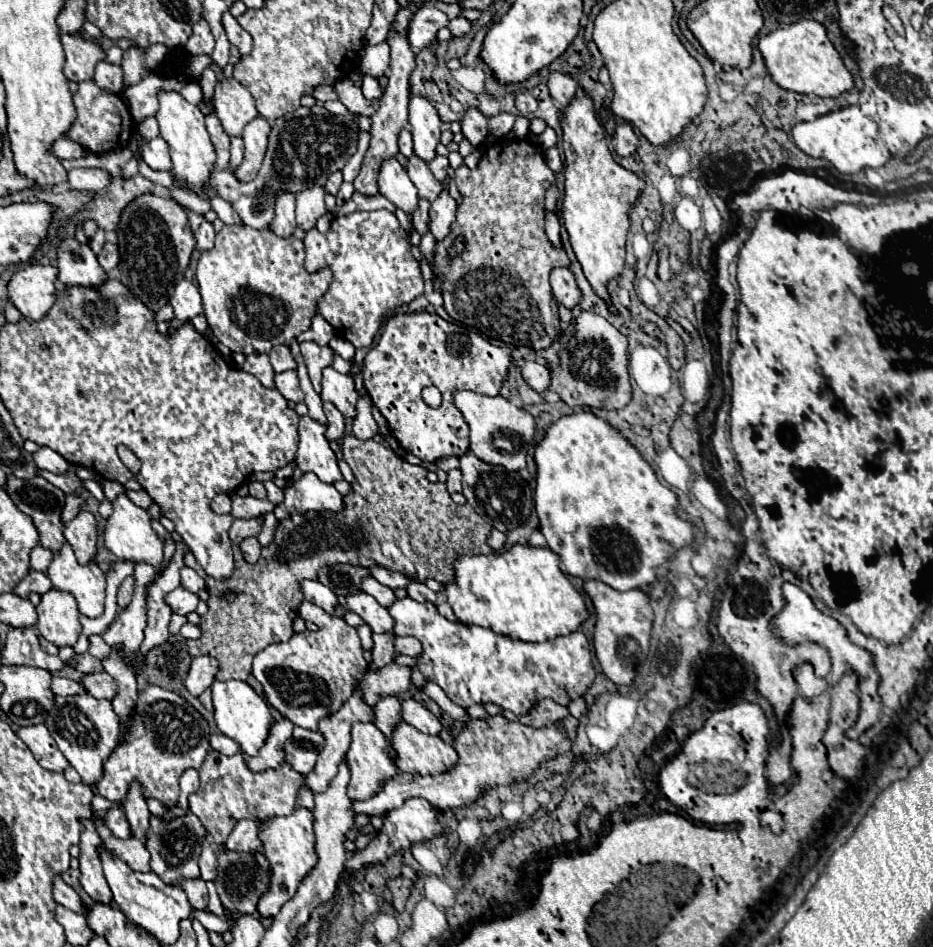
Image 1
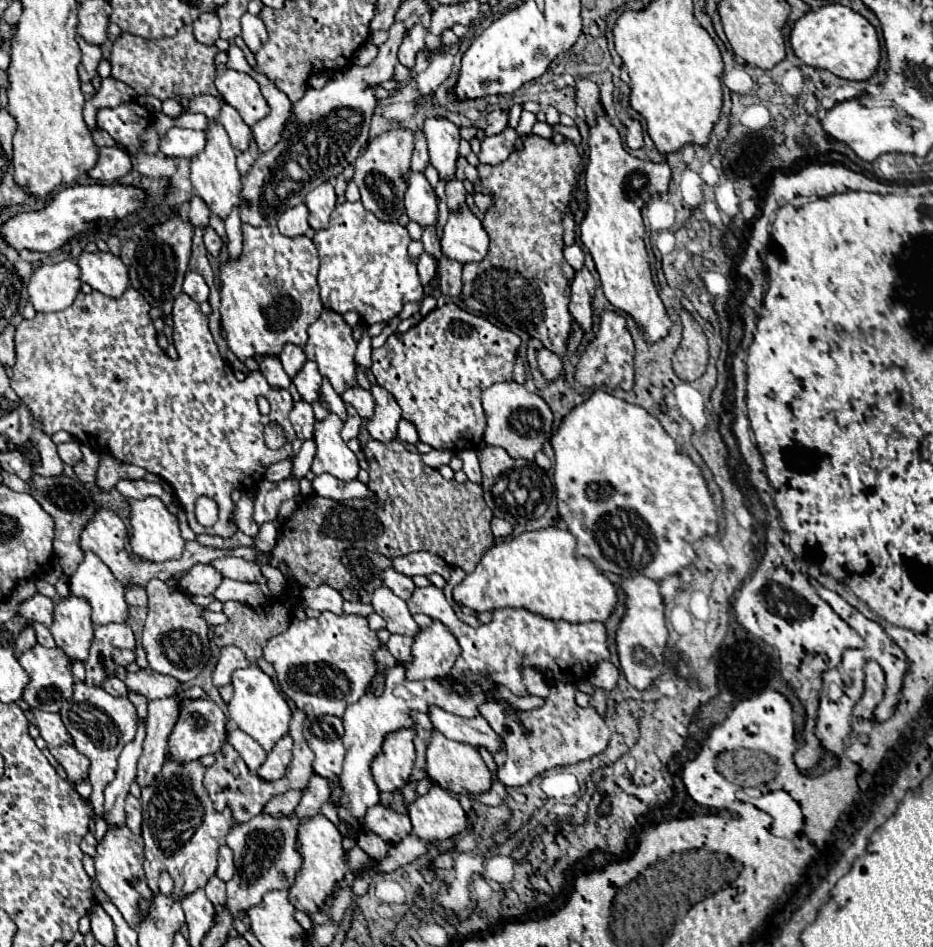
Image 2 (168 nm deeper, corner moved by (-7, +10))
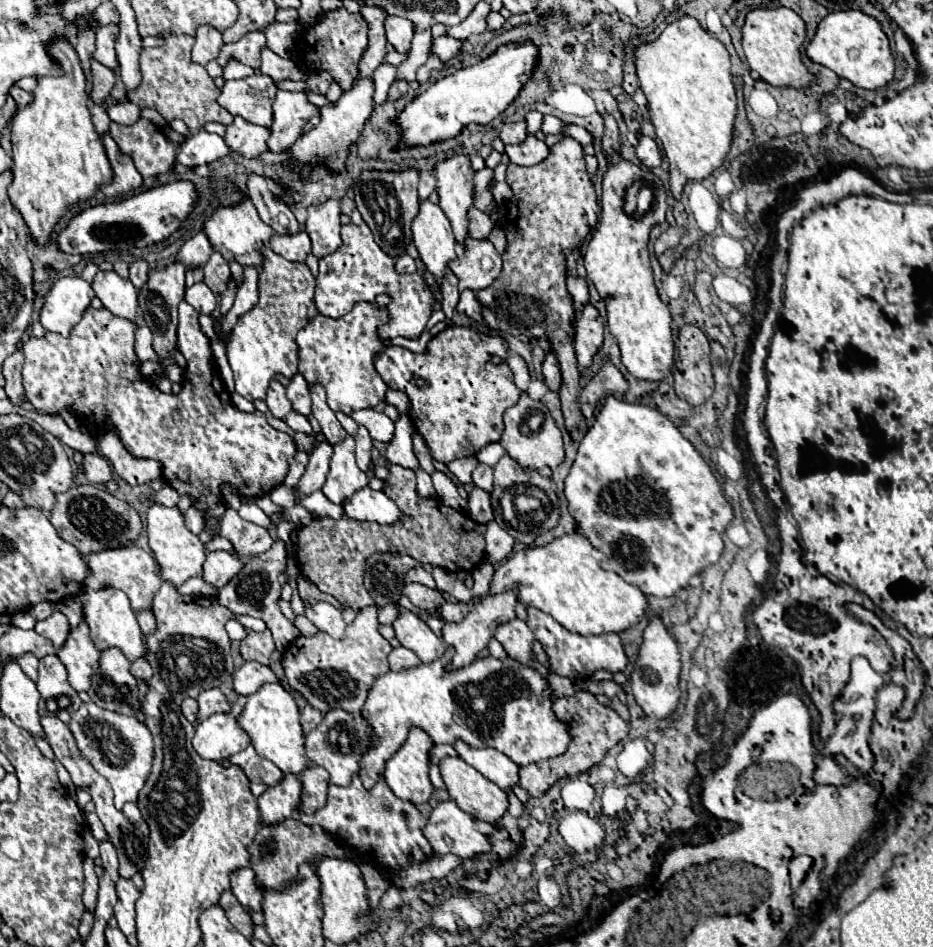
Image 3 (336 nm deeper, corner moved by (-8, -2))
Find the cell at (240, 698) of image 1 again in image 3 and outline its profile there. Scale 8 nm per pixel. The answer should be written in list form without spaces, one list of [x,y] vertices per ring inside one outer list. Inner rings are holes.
[[[266,683],[254,695],[250,695],[242,713],[238,715],[238,725],[248,733],[256,753],[264,759],[270,759],[284,773],[300,775],[308,767],[300,727],[300,711],[296,707],[294,697],[288,691],[284,691],[280,683]]]

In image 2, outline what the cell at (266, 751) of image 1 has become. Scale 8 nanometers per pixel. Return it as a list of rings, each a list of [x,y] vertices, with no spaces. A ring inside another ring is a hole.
[[[285,735],[275,747],[273,751],[269,751],[263,767],[259,767],[257,775],[263,779],[263,781],[277,781],[277,779],[283,779],[285,773],[287,773],[287,767],[293,759],[293,753],[291,753],[291,747],[293,747],[293,739],[289,735]]]

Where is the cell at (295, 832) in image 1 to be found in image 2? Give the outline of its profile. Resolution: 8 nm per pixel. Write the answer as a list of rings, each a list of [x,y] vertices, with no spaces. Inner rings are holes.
[[[317,815],[313,819],[305,819],[299,827],[299,851],[303,855],[303,867],[297,875],[297,881],[291,887],[291,903],[295,903],[297,909],[313,915],[319,913],[325,901],[335,893],[337,883],[343,881],[347,873],[345,865],[345,851],[341,845],[343,837],[339,829],[325,817]]]

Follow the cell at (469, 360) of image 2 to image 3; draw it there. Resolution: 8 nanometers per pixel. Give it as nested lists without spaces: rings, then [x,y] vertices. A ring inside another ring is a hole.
[[[448,325],[430,339],[424,353],[386,347],[376,359],[376,371],[388,383],[388,389],[398,389],[410,399],[414,429],[422,435],[436,461],[450,463],[460,457],[474,457],[482,447],[500,439],[504,429],[502,415],[518,403],[520,391],[514,385],[508,363],[490,367],[490,355],[508,357],[506,341],[500,335],[480,333],[474,327]],[[414,377],[424,379],[426,387],[420,387]]]

